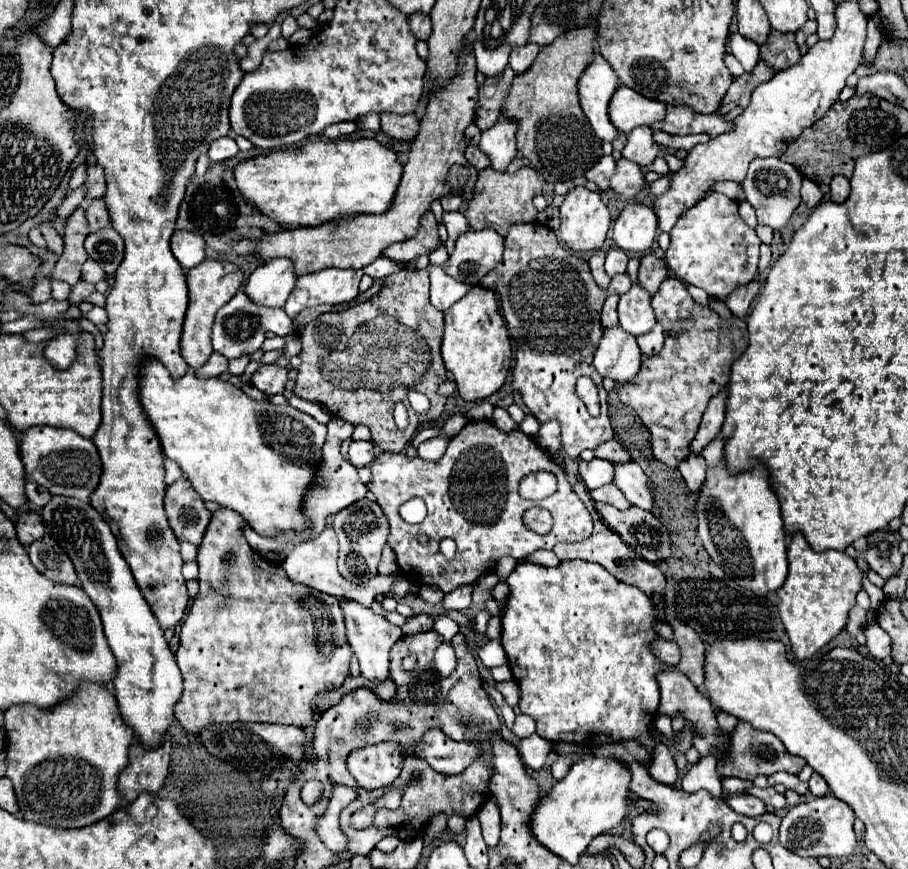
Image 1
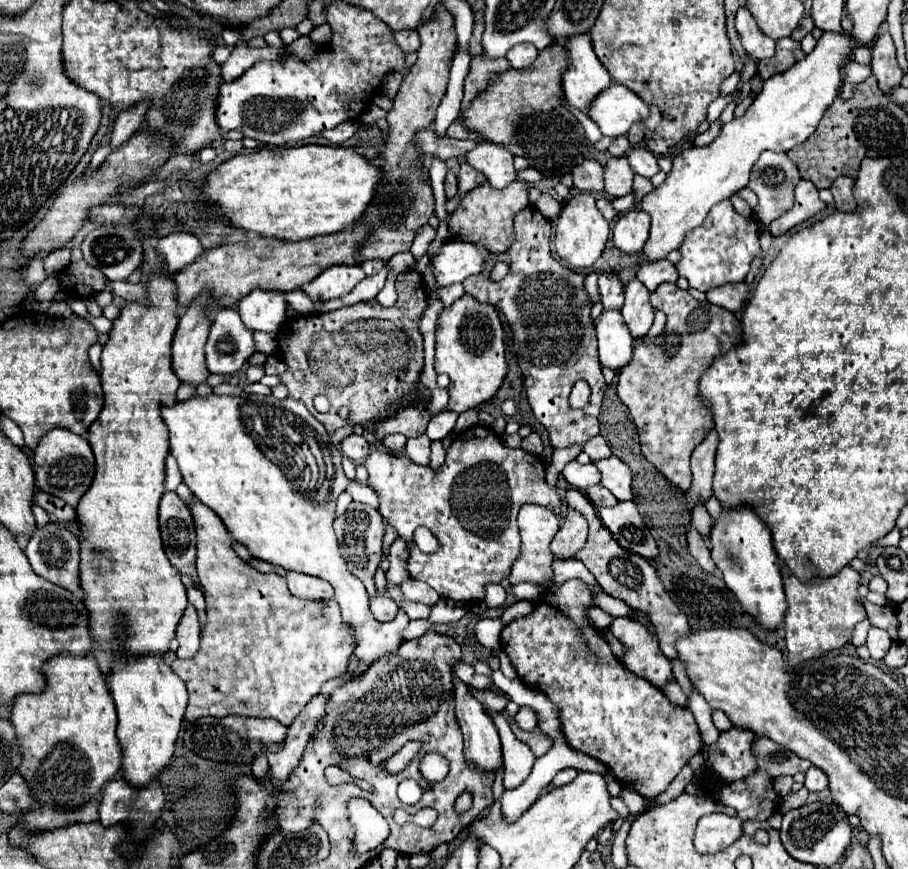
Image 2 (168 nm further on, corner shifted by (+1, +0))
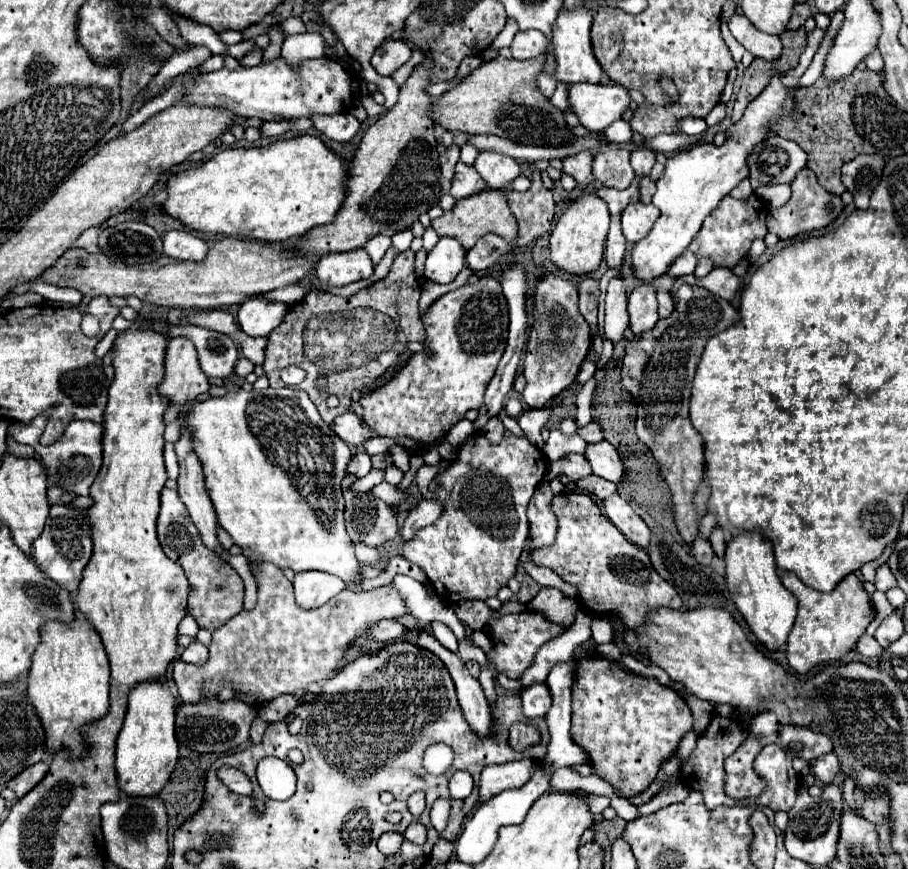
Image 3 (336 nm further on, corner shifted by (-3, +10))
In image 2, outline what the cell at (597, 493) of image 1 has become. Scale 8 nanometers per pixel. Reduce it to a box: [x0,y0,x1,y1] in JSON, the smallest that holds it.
[584,485,618,507]

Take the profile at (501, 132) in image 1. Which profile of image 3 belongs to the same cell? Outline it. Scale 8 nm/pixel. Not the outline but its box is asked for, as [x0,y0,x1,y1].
[474,151,520,189]

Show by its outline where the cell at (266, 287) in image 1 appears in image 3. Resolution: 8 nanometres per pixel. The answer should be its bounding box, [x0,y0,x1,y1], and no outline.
[238,299,288,337]

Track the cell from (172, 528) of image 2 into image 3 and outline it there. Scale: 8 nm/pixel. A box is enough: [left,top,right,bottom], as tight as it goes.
[156,487,244,631]

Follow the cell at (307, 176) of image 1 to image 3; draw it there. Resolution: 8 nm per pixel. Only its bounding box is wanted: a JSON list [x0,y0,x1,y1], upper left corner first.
[162,135,344,243]

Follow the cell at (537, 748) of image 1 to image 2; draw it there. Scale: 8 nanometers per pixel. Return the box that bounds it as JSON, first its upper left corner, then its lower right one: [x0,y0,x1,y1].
[492,715,536,789]

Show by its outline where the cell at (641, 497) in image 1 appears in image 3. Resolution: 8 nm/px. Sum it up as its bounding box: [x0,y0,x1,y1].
[584,441,624,483]

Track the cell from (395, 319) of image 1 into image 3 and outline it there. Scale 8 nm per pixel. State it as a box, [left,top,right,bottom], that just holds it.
[264,251,424,423]

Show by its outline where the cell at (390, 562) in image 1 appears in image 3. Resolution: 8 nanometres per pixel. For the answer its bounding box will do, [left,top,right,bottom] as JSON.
[361,555,428,591]

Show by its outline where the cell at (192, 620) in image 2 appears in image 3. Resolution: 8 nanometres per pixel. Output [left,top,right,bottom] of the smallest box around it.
[182,641,208,665]

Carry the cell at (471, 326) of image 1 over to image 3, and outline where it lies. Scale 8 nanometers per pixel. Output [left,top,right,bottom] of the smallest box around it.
[360,277,508,451]

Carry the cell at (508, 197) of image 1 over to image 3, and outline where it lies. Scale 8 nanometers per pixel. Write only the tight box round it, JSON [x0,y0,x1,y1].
[430,189,518,251]

